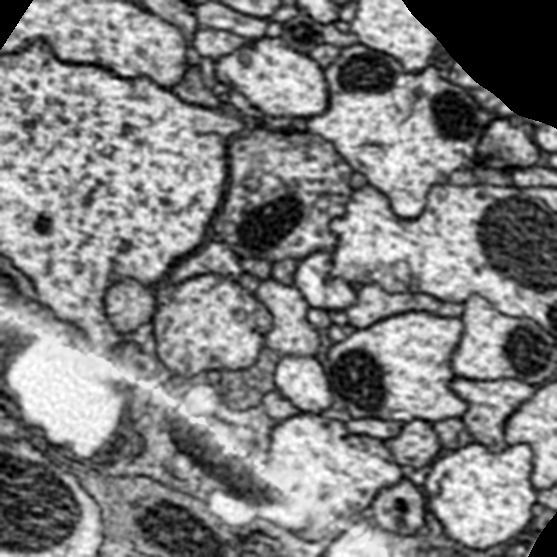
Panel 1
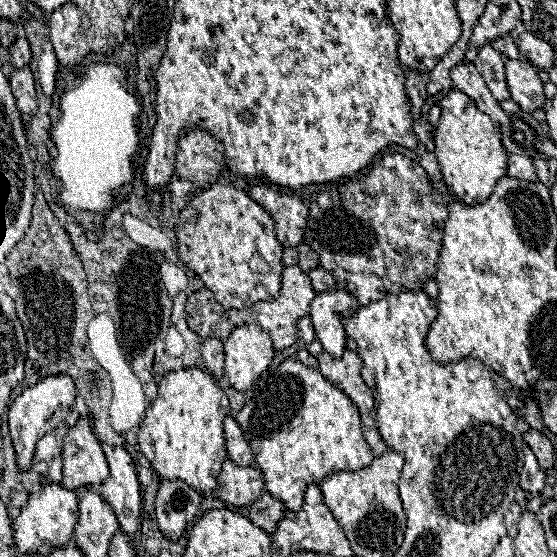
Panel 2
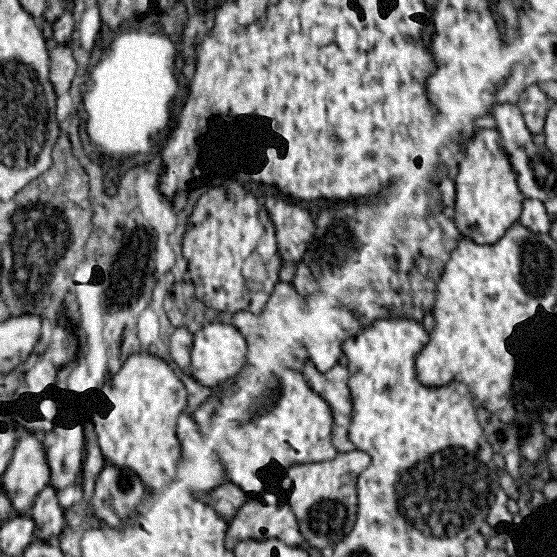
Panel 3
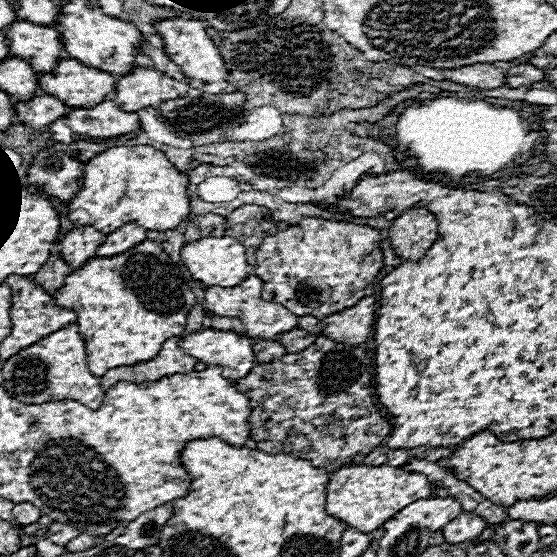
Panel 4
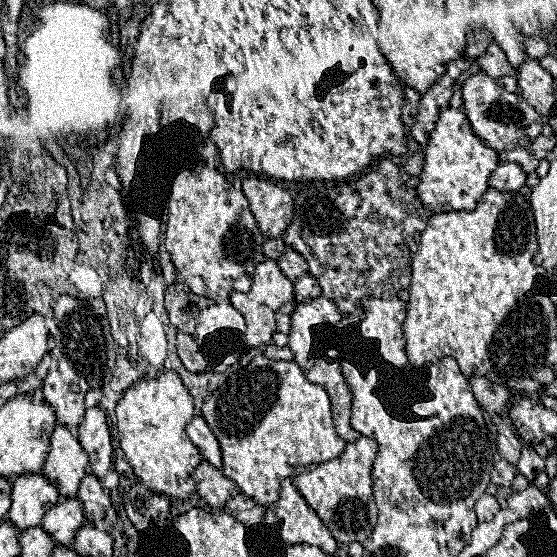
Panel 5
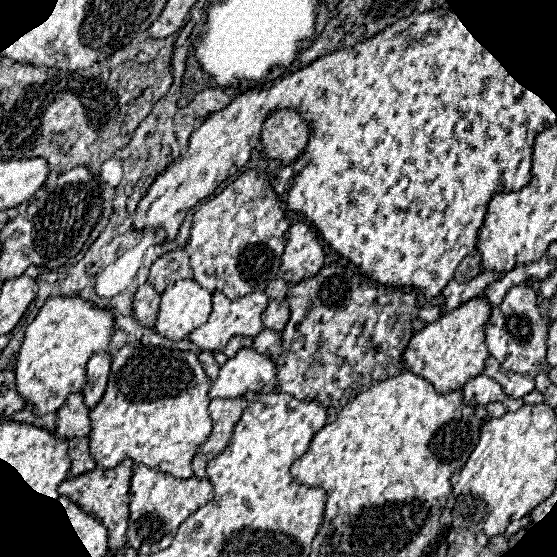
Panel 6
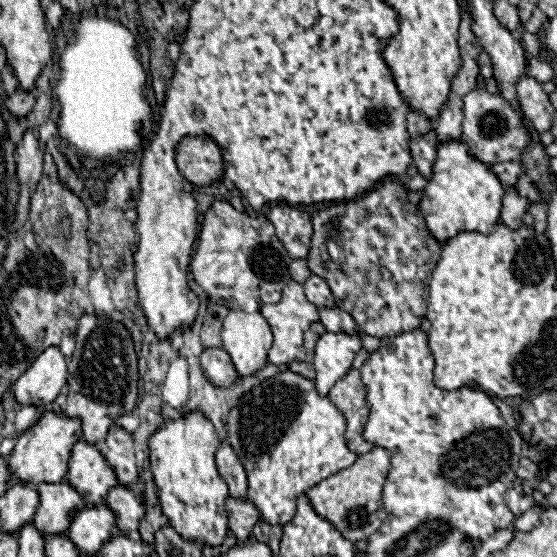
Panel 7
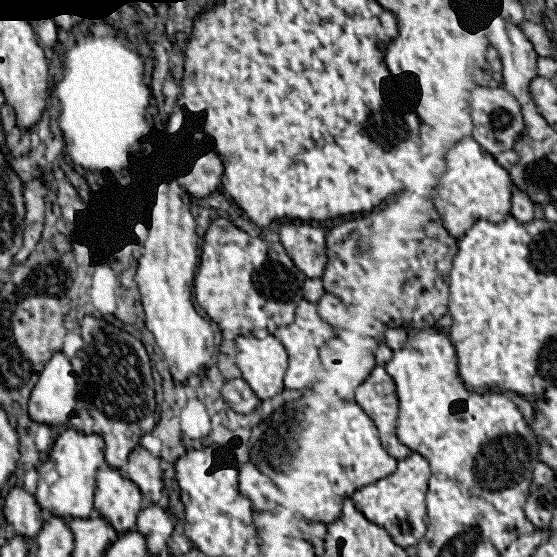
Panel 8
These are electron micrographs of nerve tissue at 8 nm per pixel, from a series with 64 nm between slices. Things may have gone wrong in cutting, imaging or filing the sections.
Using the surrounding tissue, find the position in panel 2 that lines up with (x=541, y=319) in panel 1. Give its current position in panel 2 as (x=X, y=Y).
(x=414, y=523)

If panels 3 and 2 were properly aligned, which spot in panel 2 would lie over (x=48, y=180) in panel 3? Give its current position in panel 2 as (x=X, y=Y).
(x=33, y=238)

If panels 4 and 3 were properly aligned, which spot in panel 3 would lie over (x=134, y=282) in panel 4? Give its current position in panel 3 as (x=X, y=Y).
(x=242, y=421)

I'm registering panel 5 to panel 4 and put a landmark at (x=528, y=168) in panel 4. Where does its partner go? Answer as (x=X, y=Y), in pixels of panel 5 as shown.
(x=102, y=10)

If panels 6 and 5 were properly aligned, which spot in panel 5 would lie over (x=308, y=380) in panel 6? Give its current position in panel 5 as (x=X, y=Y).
(x=365, y=292)

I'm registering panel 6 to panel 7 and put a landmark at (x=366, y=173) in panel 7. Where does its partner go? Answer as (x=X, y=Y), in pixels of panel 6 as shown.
(x=398, y=275)

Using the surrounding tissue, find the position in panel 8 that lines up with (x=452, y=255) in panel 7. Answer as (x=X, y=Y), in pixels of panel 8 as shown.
(x=469, y=244)

